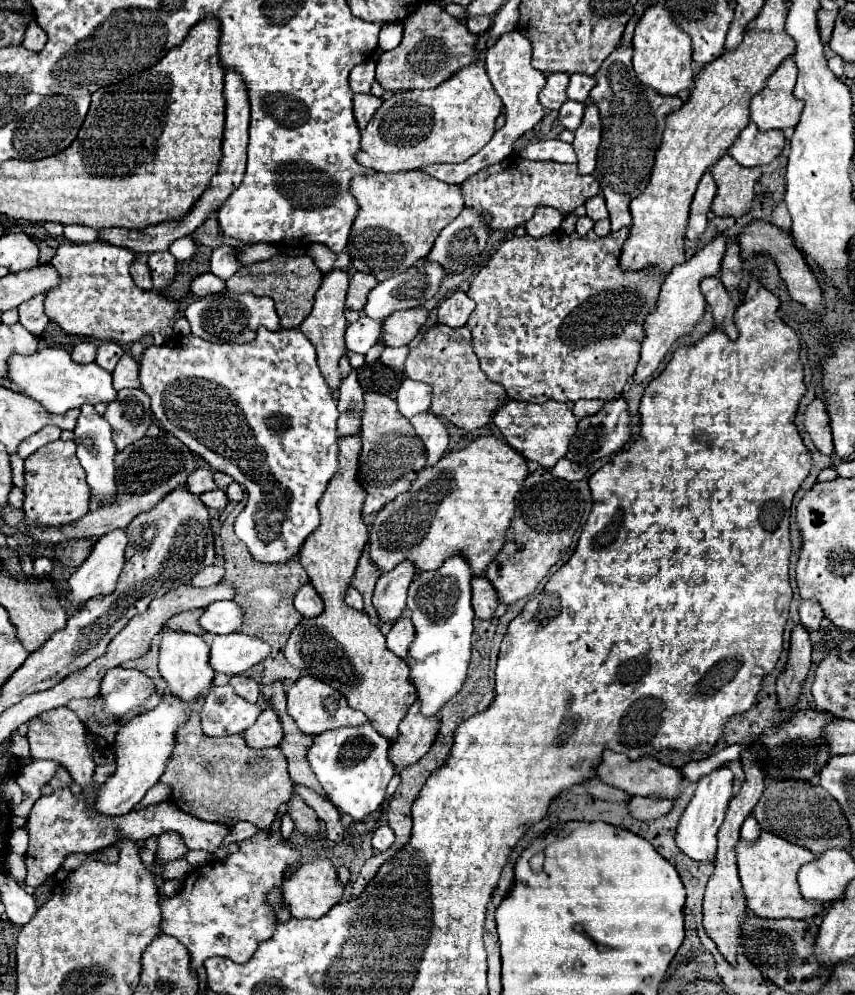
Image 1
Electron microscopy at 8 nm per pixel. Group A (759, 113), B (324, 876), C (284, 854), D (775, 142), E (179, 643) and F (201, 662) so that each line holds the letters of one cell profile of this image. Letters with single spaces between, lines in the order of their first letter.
A
B
C
D
E F

